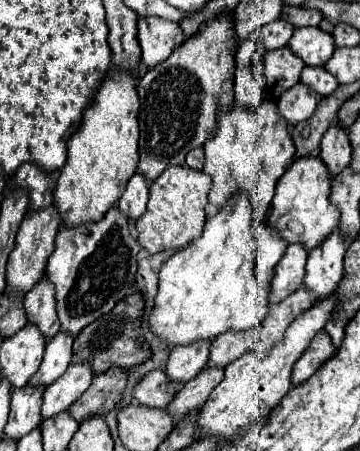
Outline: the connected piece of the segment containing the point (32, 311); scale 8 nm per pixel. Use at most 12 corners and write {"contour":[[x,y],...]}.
{"contour":[[46,273],[26,293],[28,321],[46,339],[60,331],[56,289]]}

